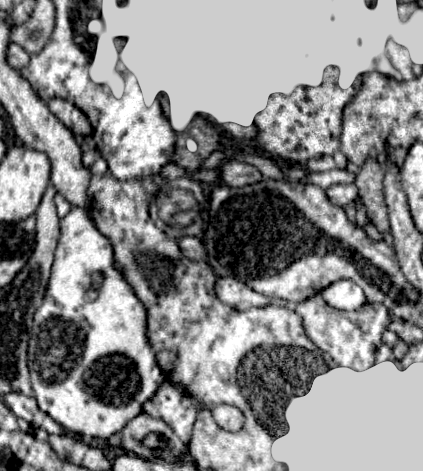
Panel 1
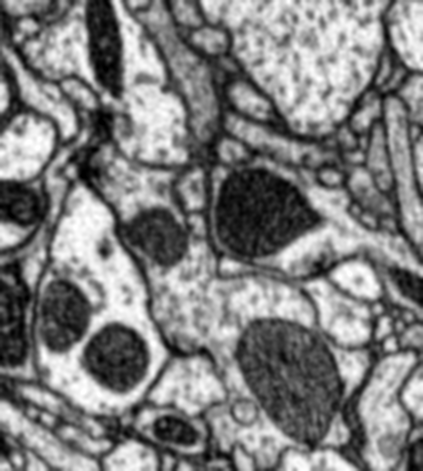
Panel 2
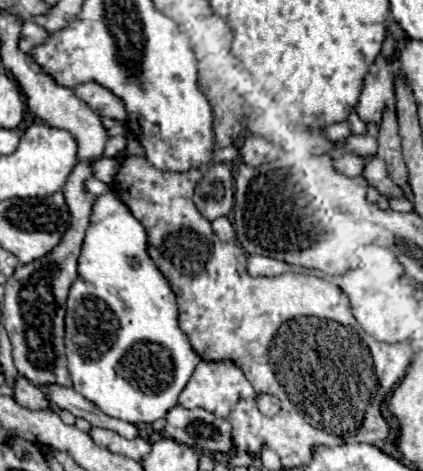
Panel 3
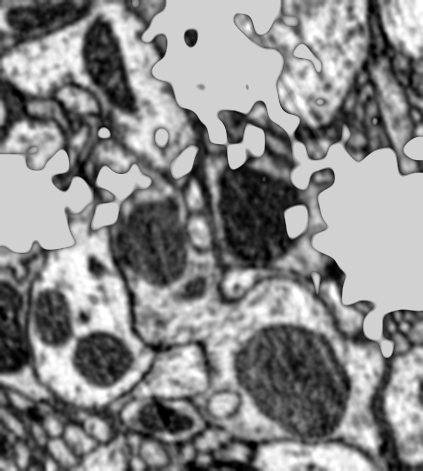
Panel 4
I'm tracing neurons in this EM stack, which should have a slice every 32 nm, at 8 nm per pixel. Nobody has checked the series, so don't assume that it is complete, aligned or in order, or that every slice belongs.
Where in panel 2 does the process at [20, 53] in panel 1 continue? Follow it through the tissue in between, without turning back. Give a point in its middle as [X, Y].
[27, 27]

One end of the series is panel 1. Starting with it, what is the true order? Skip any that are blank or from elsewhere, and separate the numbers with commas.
1, 3, 2, 4

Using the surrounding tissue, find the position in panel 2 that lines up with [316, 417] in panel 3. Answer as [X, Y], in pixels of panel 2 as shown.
[288, 422]

